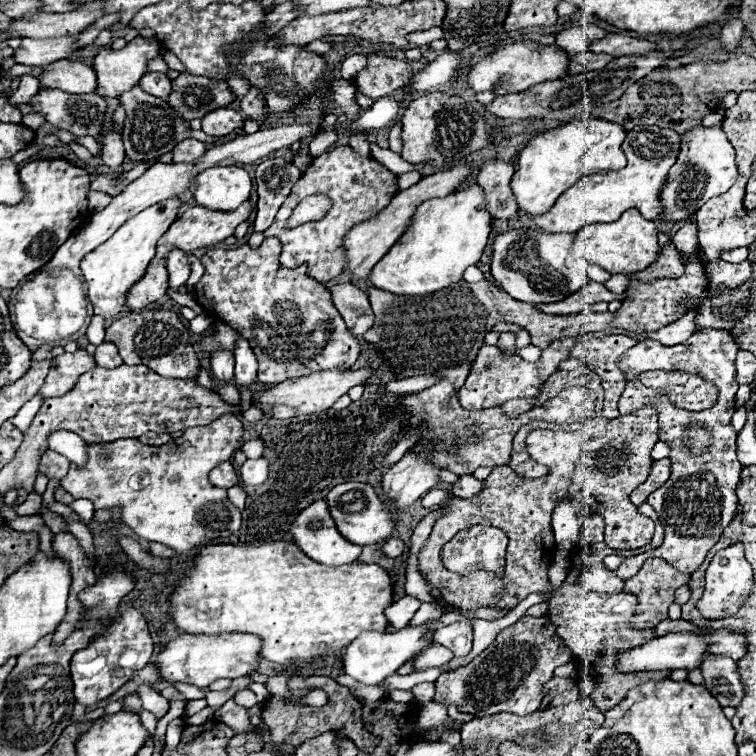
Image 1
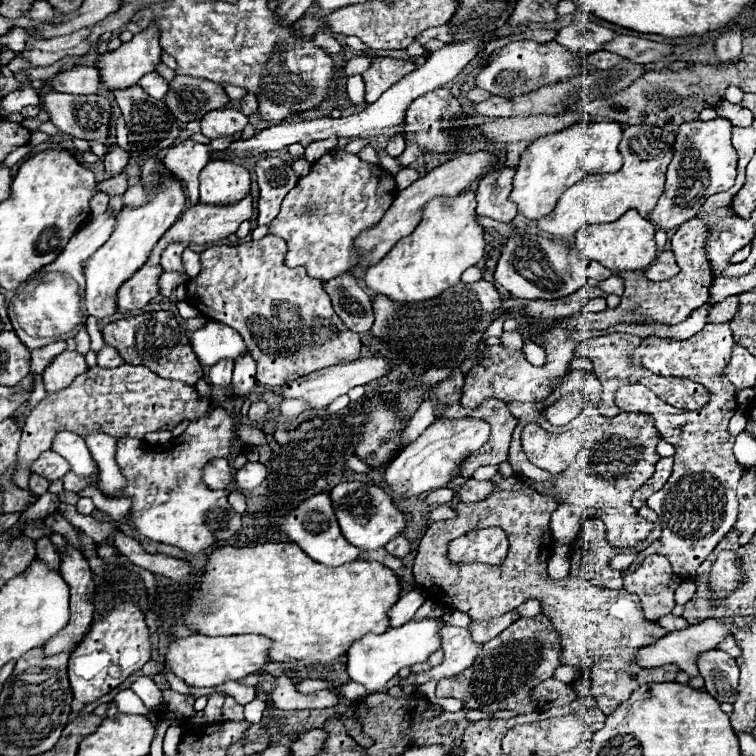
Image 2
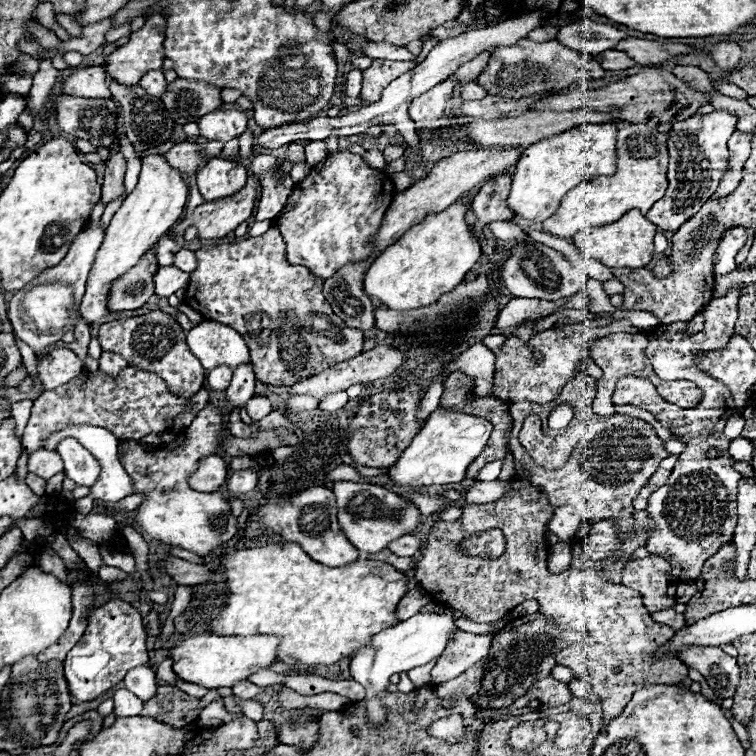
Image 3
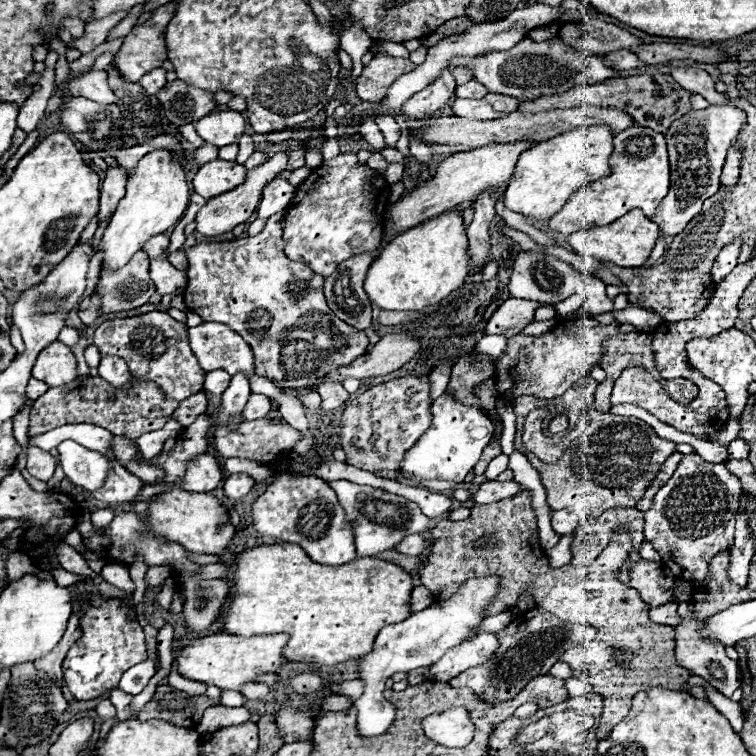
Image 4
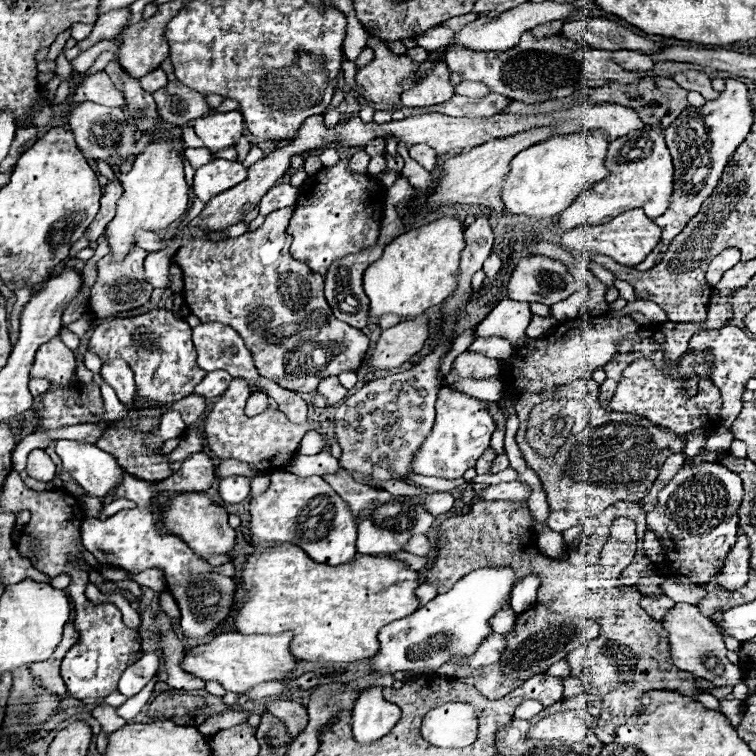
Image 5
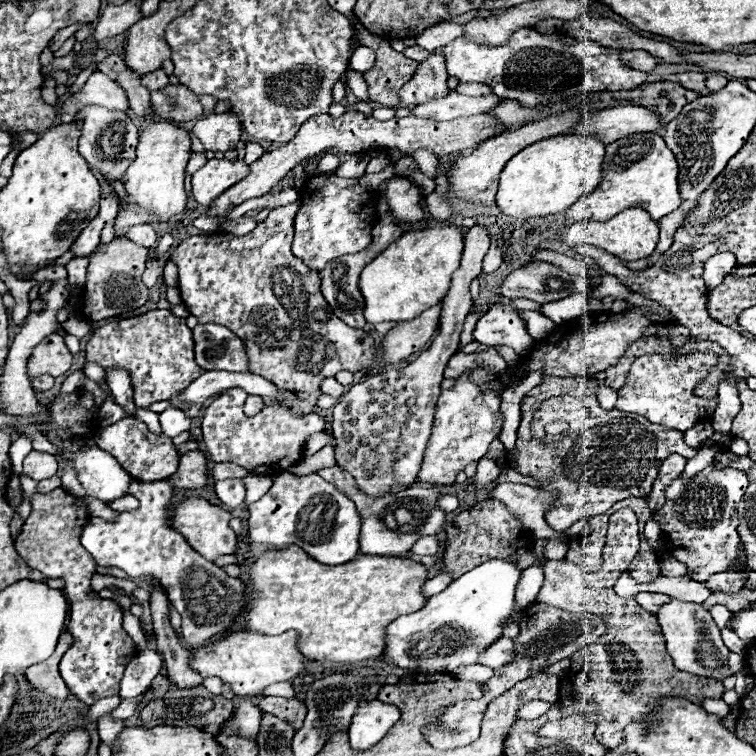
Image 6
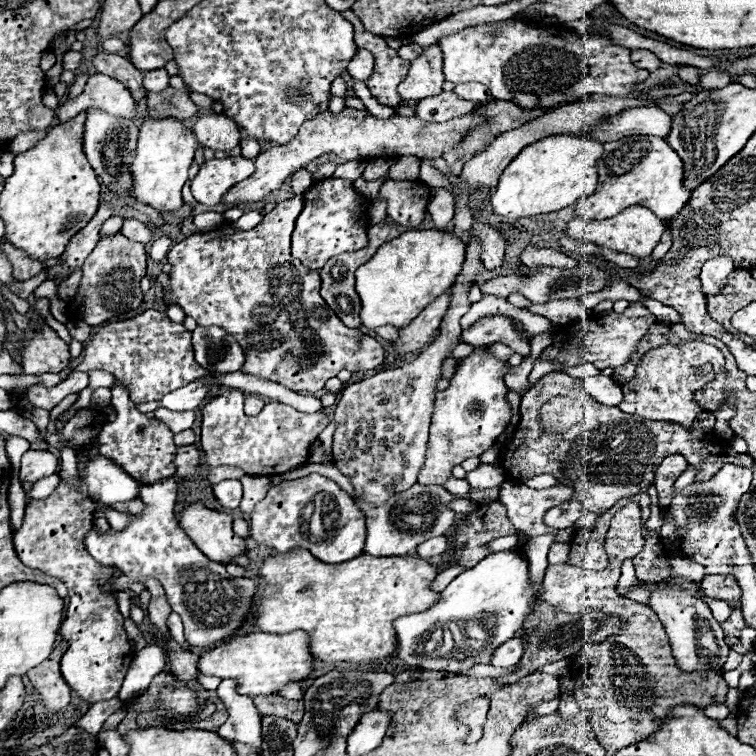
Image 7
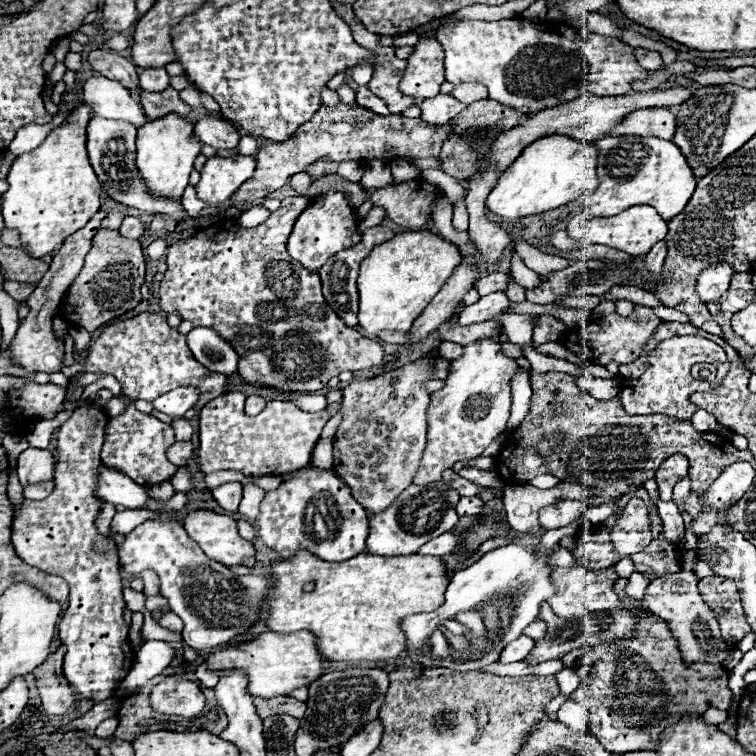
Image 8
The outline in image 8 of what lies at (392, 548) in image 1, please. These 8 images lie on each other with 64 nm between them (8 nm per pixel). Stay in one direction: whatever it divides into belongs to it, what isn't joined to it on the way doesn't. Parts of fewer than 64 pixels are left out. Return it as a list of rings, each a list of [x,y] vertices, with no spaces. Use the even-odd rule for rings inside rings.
[[[446,532],[430,542],[426,542],[418,552],[426,554],[426,556],[444,556],[444,554],[452,554],[458,546],[460,534],[458,532]]]

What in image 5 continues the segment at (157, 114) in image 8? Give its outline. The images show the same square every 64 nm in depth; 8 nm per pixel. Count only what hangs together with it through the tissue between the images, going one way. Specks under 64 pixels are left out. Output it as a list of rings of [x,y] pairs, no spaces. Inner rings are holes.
[[[170,82],[166,88],[160,88],[152,96],[158,104],[160,118],[178,126],[202,118],[210,110],[206,104],[206,94],[194,92],[192,88],[186,88],[178,82]]]

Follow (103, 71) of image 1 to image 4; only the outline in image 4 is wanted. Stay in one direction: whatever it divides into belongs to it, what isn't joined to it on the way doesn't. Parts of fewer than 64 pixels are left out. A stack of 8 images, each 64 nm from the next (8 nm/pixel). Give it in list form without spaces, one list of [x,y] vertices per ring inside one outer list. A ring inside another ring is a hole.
[[[164,4],[162,8],[156,8],[148,22],[132,28],[132,32],[124,38],[124,44],[112,62],[112,68],[116,68],[124,80],[134,82],[134,76],[140,80],[146,72],[160,68],[168,58],[164,32],[174,14],[174,8],[176,4]]]

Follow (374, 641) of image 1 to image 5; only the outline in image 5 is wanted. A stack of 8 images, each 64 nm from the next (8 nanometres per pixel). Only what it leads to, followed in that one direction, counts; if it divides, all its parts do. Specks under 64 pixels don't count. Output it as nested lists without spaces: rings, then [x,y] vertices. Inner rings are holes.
[[[480,568],[470,572],[468,576],[460,578],[454,588],[446,594],[438,594],[434,600],[430,600],[424,608],[418,608],[414,614],[396,620],[380,630],[378,642],[380,642],[380,652],[370,658],[372,674],[374,676],[384,676],[392,674],[398,670],[436,670],[442,666],[446,660],[450,660],[454,654],[460,656],[470,656],[478,648],[478,644],[492,632],[488,626],[488,620],[498,612],[508,608],[508,594],[512,590],[512,580],[514,572],[508,568]],[[368,686],[354,702],[352,732],[356,742],[370,744],[380,740],[394,728],[400,718],[400,708],[382,698],[382,686]]]

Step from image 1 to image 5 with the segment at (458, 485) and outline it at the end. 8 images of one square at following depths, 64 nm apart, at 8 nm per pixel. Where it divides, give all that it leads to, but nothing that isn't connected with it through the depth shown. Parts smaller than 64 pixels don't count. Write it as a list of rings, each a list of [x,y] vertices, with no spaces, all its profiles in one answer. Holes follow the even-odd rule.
[[[502,482],[492,484],[482,490],[480,500],[514,500],[514,502],[528,502],[530,488],[522,482]]]

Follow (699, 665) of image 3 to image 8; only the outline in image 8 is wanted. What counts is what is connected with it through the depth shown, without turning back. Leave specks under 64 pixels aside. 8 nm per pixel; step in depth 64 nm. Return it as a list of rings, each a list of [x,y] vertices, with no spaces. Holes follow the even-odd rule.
[[[676,572],[652,580],[646,588],[644,600],[648,602],[648,610],[660,616],[668,624],[670,632],[674,632],[680,656],[682,660],[686,660],[686,664],[722,664],[726,660],[728,646],[726,642],[722,642],[718,620],[714,612],[710,612],[710,606],[698,594],[698,578],[692,572]]]

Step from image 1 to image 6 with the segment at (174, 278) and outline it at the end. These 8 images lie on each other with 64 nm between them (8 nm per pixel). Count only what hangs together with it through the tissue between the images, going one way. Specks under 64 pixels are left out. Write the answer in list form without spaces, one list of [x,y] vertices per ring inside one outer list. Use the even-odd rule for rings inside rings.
[[[132,226],[128,230],[128,236],[130,240],[134,240],[138,246],[144,246],[144,248],[154,248],[156,246],[156,232],[152,226]]]

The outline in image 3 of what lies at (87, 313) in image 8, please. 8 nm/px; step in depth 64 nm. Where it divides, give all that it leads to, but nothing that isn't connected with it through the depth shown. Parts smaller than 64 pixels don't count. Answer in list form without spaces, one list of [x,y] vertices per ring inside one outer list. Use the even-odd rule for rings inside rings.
[[[150,250],[132,270],[114,280],[108,296],[110,298],[108,308],[112,312],[142,308],[148,302],[148,298],[154,294],[152,278],[156,272],[158,272],[158,260],[154,258],[154,250]]]

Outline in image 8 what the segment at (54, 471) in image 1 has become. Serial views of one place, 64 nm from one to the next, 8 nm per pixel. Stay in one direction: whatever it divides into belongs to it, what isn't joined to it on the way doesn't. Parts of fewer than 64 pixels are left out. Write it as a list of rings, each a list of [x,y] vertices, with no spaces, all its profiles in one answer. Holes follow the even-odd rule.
[[[28,448],[18,458],[20,484],[30,486],[30,484],[40,484],[40,482],[52,480],[54,466],[56,466],[56,458],[52,452],[40,450],[40,448]]]

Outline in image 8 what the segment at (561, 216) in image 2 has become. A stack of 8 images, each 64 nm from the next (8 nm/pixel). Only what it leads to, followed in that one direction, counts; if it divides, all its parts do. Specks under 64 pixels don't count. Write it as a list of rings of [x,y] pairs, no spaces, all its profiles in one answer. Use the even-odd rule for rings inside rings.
[[[618,136],[602,138],[598,146],[598,180],[600,186],[594,194],[584,198],[584,208],[592,216],[616,216],[634,204],[648,204],[664,220],[672,220],[684,210],[694,194],[696,180],[686,158],[674,148],[670,140],[644,138],[644,136]]]

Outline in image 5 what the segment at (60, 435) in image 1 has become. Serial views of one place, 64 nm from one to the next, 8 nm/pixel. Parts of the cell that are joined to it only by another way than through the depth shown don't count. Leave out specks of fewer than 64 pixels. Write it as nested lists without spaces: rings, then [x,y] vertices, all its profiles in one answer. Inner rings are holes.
[[[58,440],[56,452],[62,458],[70,478],[80,484],[90,496],[108,496],[122,478],[122,468],[118,468],[114,456],[102,452],[92,444]]]

